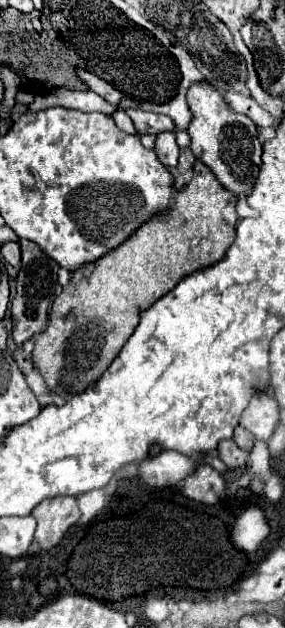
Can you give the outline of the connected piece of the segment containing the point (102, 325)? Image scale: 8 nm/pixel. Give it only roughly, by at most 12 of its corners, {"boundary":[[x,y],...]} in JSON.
{"boundary":[[196,161],[168,213],[74,271],[32,363],[94,385],[142,311],[224,257],[236,201]]}

